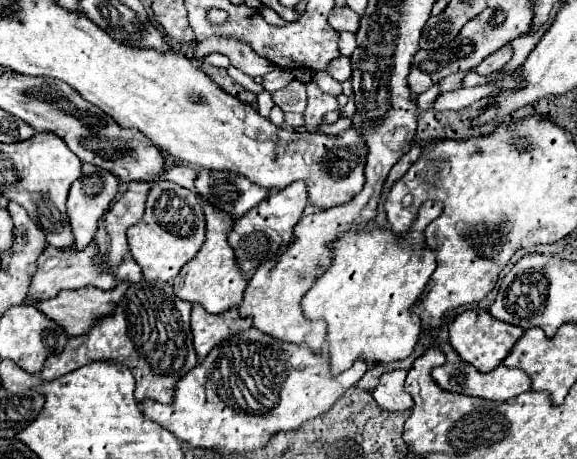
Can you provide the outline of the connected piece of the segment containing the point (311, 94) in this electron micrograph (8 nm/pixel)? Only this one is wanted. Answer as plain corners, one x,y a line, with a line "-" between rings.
311,83
307,89
307,97
309,97
309,105
305,109
305,129
309,133
317,131
317,125
323,121
323,115
327,111
335,111
339,109
337,99
325,91
319,89
319,85

